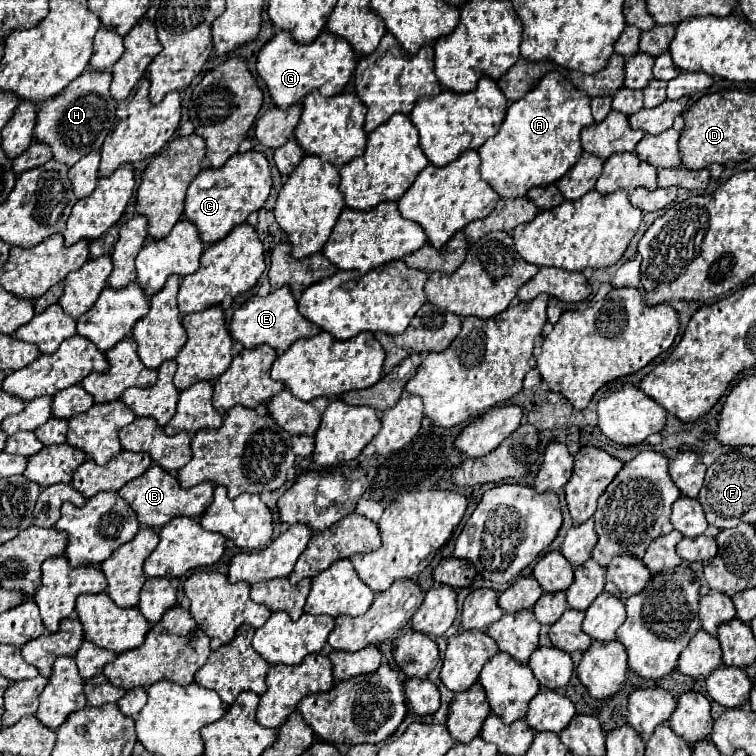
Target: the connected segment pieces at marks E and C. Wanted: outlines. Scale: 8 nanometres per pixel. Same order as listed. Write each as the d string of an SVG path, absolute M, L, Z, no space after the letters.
M282 286L280 290L268 294L266 298L254 296L248 302L244 302L232 316L230 320L230 336L232 340L240 342L244 348L256 348L260 344L268 344L272 346L276 352L284 352L288 350L296 340L300 338L310 338L316 336L320 332L320 328L308 320L304 320L304 316L300 316L296 300L290 292L288 286Z
M260 152L234 154L220 170L206 168L194 178L184 202L184 218L198 228L204 244L214 244L226 238L232 228L244 224L252 212L260 210L270 194L270 188L272 178L268 160Z

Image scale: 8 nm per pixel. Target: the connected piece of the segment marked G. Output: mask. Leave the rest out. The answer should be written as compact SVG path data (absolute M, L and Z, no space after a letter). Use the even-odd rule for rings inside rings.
M276 32L272 40L266 42L266 46L258 52L256 58L256 70L262 82L266 84L270 98L274 106L286 110L292 104L298 104L306 94L324 88L326 84L334 88L338 94L346 82L350 80L350 74L356 66L356 54L352 46L330 32L322 32L312 44L296 44L288 32Z

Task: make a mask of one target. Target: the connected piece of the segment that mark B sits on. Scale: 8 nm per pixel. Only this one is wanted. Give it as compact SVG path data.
M152 466L152 468L148 468L148 472L144 472L144 476L124 484L124 488L118 494L130 504L132 510L136 510L140 524L146 524L150 528L158 528L158 526L168 524L176 516L188 516L188 518L202 516L204 510L212 502L214 484L212 482L202 482L198 486L192 486L192 488L184 490L184 488L180 488L178 480L172 474L168 474L166 470L162 470L158 466Z

